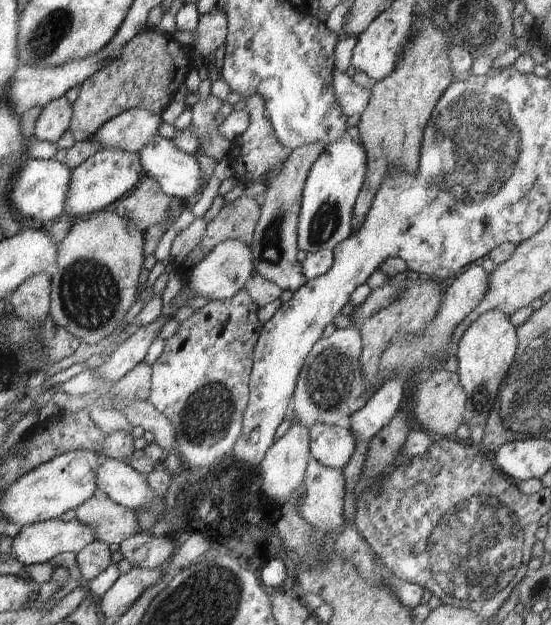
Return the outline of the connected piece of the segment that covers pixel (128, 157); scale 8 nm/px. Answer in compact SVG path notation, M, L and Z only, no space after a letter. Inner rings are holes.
M112 148L97 151L83 164L71 170L71 182L65 198L63 215L69 215L74 219L85 218L111 206L138 184L141 175L139 154L136 152L123 152Z

